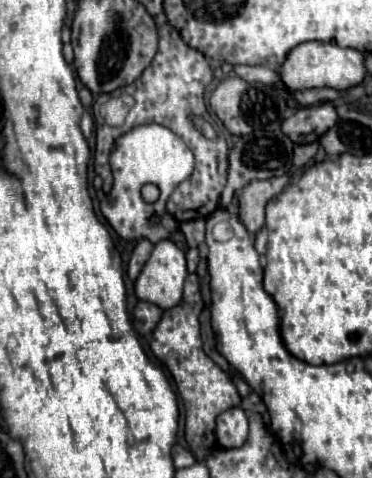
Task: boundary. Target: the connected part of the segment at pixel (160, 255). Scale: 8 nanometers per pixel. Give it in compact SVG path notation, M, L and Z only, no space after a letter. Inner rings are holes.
M164 239L154 245L150 259L134 283L136 297L162 309L172 309L182 299L186 275L186 253L170 239Z

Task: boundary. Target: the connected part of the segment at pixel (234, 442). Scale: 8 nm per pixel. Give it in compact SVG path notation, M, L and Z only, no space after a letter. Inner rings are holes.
M232 407L218 415L216 419L218 443L226 449L240 447L248 437L248 417L242 407Z

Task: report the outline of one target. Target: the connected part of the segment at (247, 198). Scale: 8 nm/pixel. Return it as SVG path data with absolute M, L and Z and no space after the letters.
M282 179L252 181L240 193L240 219L246 229L254 235L264 227L264 207L266 203L284 189Z

